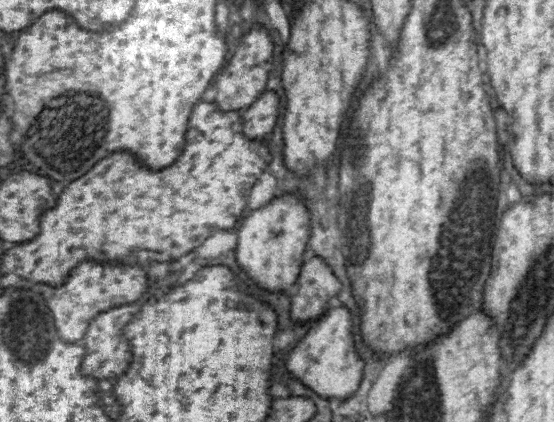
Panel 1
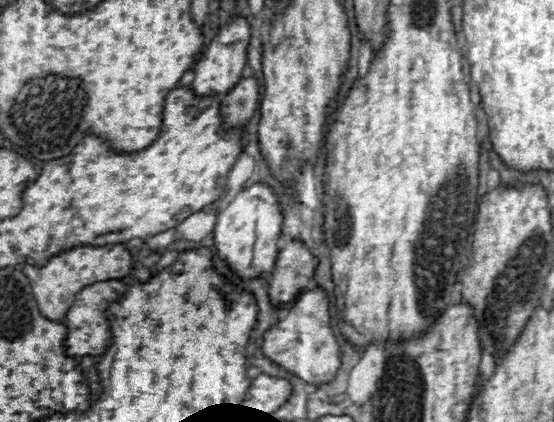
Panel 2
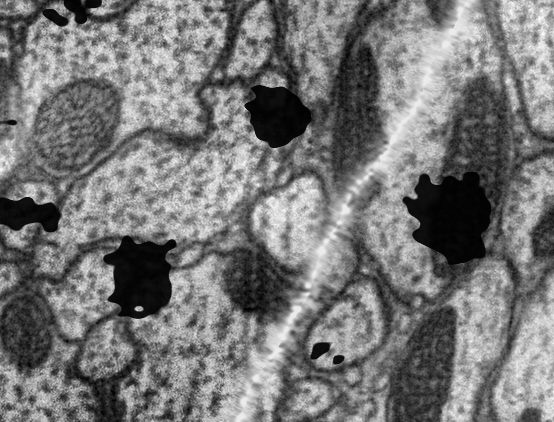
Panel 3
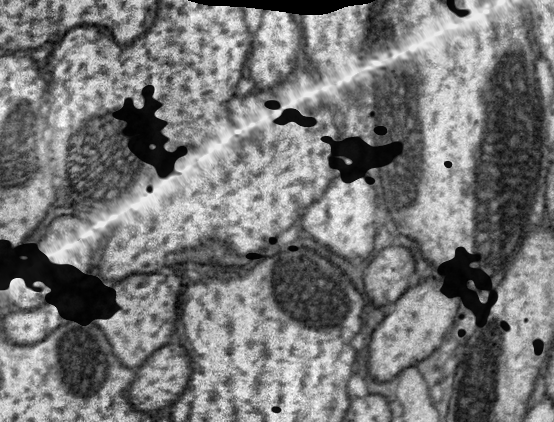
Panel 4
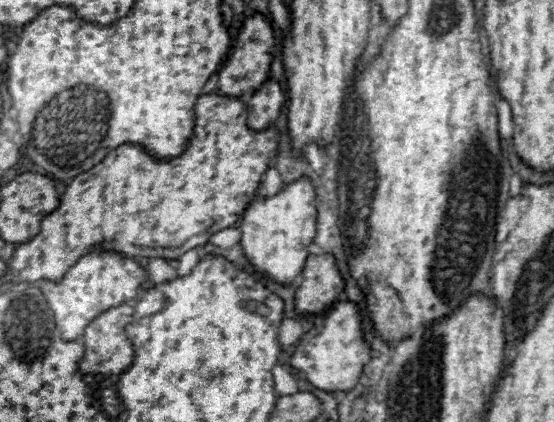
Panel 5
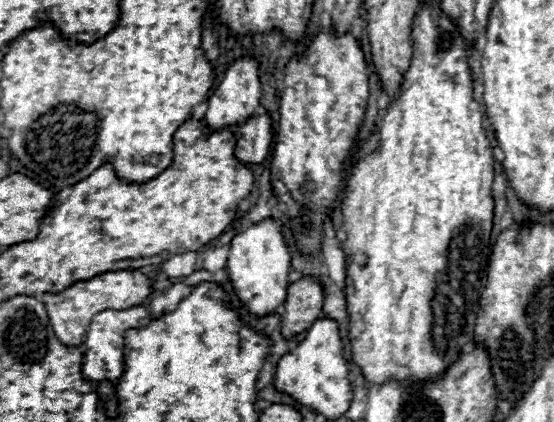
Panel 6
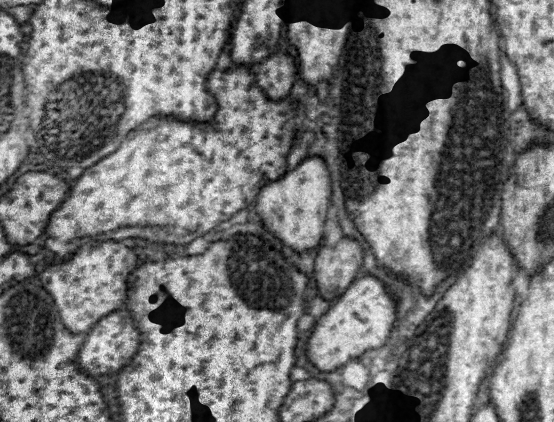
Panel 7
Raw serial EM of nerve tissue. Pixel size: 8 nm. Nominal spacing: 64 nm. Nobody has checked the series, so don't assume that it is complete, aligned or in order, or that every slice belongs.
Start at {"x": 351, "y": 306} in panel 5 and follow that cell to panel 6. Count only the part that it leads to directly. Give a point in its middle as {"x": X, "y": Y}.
{"x": 317, "y": 375}

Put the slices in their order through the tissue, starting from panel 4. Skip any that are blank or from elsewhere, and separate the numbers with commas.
4, 7, 3, 5, 1, 2, 6

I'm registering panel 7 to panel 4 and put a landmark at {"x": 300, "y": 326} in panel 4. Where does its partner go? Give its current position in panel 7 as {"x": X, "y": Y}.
{"x": 251, "y": 302}

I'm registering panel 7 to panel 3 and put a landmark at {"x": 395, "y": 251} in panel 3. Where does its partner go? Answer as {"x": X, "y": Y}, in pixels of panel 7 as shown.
{"x": 393, "y": 256}

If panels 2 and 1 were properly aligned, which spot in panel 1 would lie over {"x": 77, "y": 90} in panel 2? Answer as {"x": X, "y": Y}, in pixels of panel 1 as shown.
{"x": 95, "y": 114}

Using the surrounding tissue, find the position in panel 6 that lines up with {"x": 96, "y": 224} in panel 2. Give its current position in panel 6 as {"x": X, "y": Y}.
{"x": 114, "y": 248}

